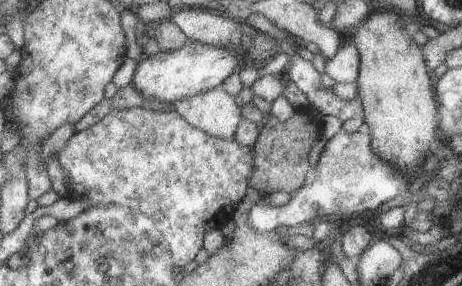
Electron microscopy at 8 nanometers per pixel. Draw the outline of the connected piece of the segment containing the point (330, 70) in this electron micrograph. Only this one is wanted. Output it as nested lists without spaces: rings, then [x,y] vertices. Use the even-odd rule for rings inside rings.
[[[346,45],[340,49],[340,53],[332,59],[326,61],[324,73],[338,85],[352,85],[358,83],[360,77],[360,67],[362,67],[362,57],[356,49],[356,45]]]

